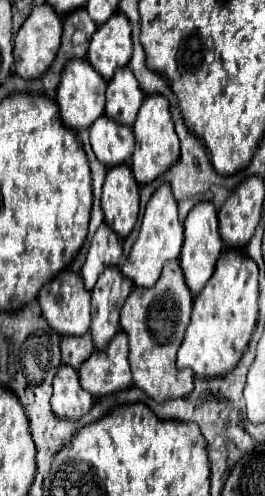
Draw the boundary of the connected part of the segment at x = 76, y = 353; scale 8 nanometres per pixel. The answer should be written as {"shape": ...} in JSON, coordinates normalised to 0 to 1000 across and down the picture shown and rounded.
{"shape":[[[302,675],[302,679],[234,679],[234,732],[294,744],[317,724],[332,724],[355,708],[347,675]]]}

